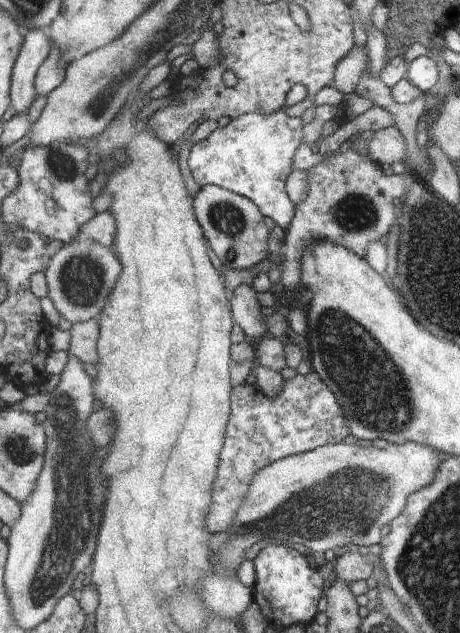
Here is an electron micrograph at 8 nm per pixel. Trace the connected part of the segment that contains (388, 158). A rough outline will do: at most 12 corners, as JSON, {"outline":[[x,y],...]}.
{"outline":[[396,127],[375,130],[367,141],[373,163],[407,159]]}

